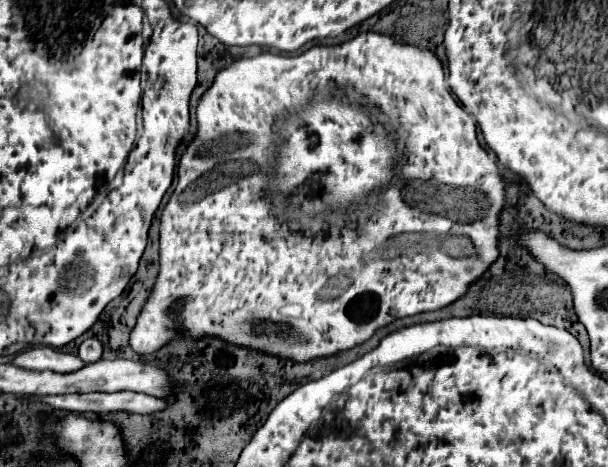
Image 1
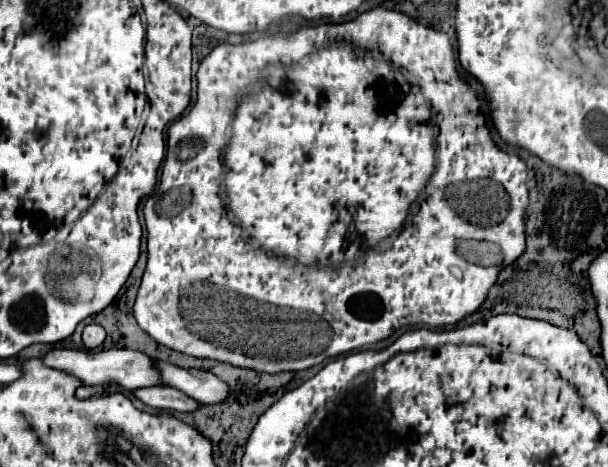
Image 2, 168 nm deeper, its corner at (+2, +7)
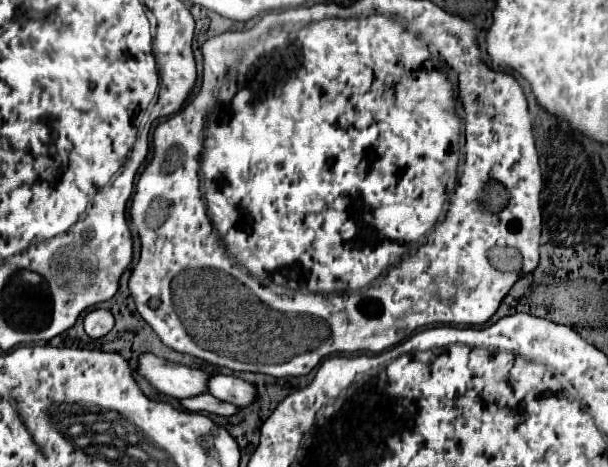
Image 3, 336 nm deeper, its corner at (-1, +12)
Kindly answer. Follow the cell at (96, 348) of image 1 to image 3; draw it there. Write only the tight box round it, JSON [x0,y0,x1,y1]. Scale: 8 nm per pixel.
[85,308,113,338]

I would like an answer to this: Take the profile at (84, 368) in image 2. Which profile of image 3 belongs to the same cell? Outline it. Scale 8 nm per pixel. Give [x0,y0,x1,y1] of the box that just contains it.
[139,354,211,400]

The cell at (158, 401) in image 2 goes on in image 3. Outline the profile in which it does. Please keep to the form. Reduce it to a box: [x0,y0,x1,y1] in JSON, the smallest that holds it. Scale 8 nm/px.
[181,394,239,416]

